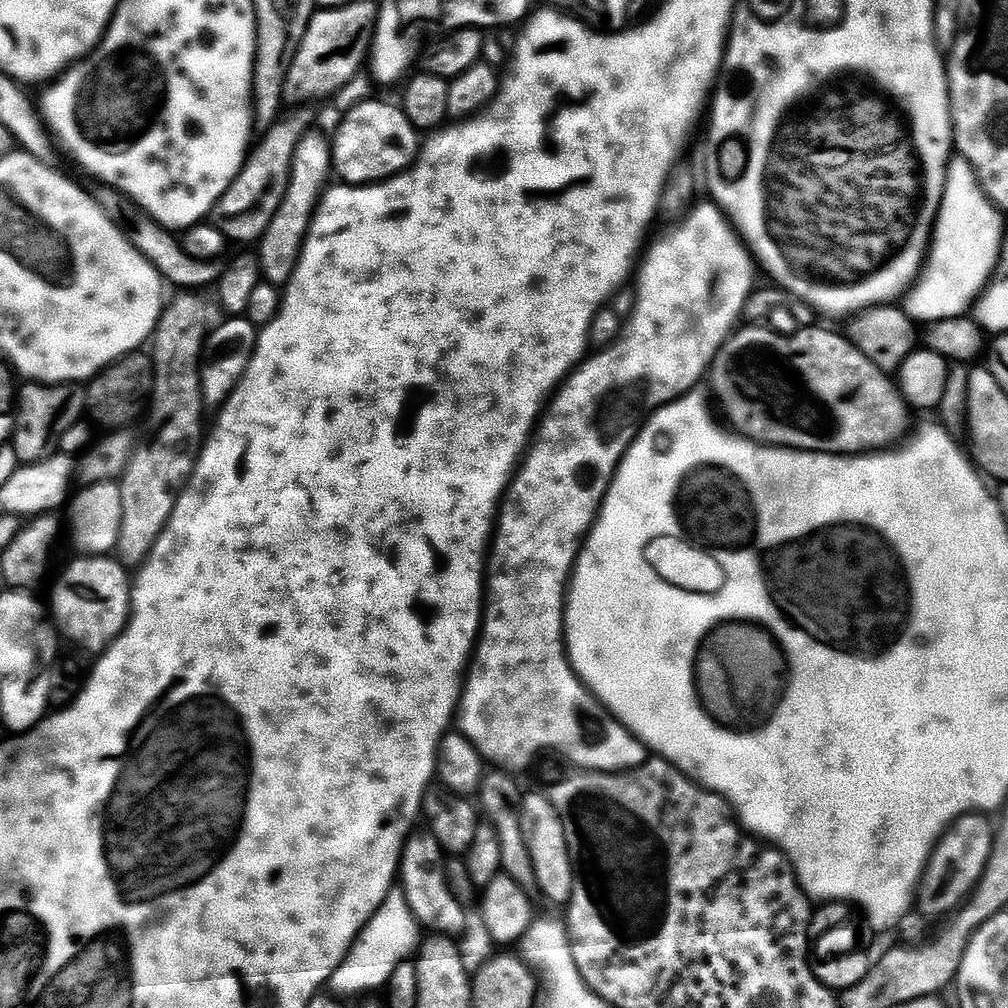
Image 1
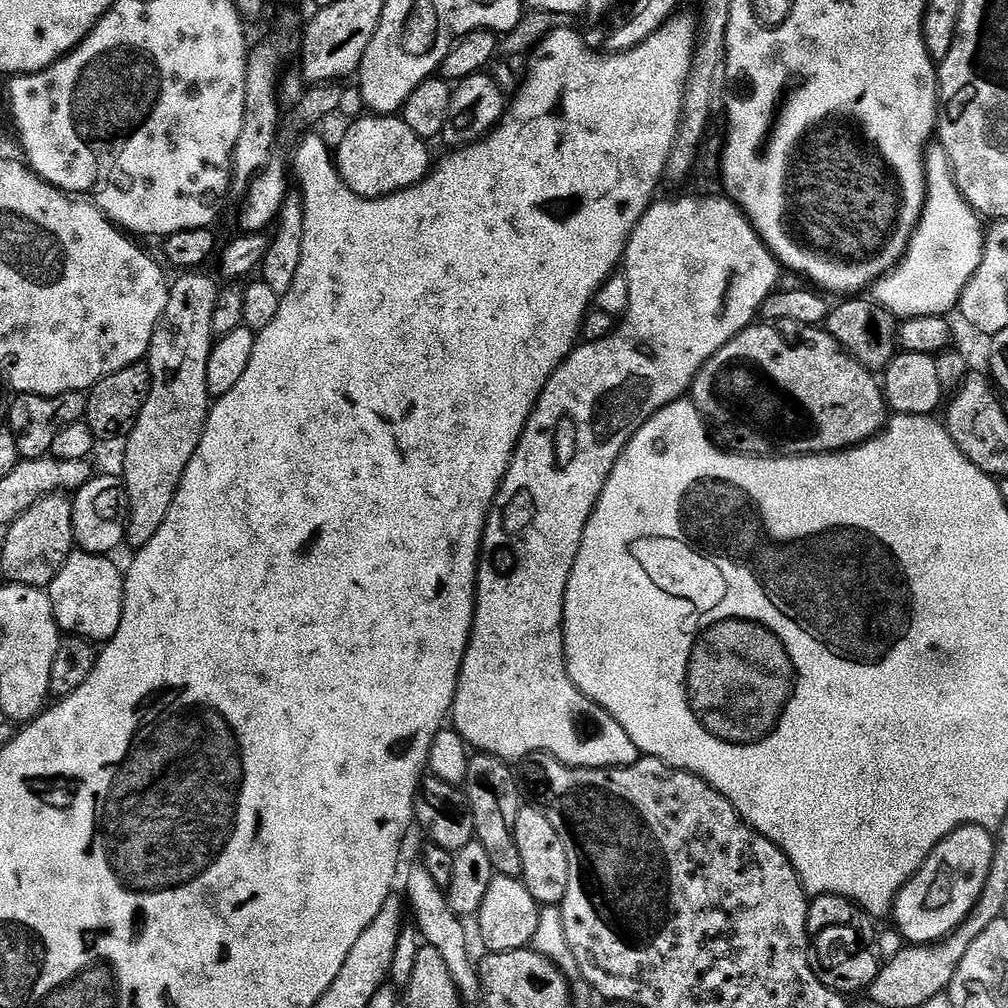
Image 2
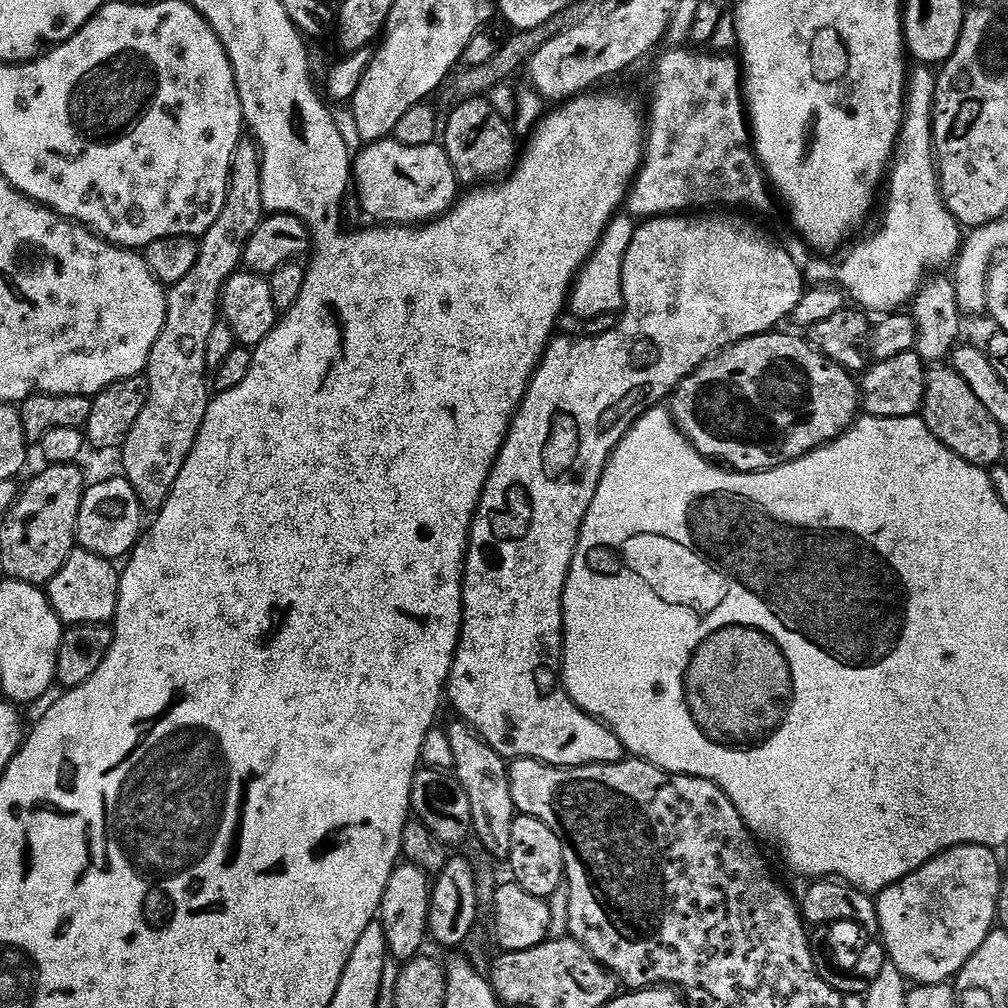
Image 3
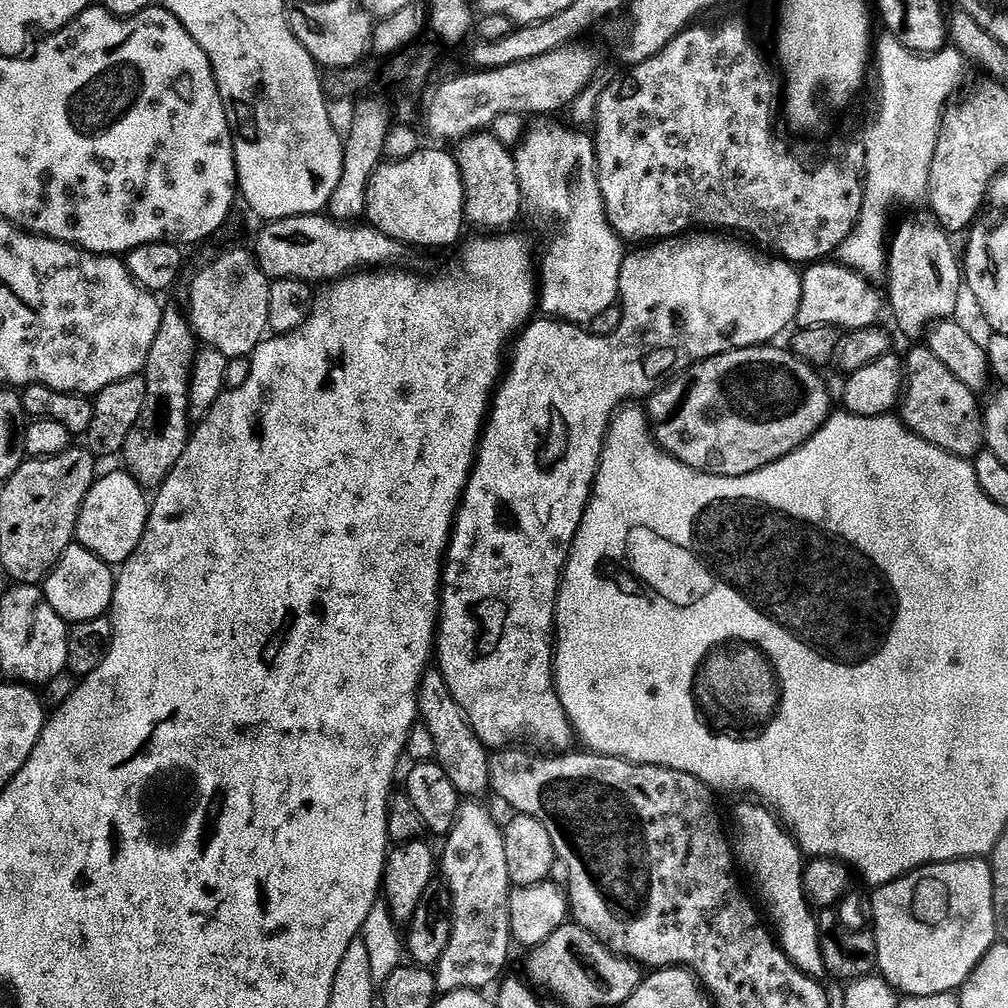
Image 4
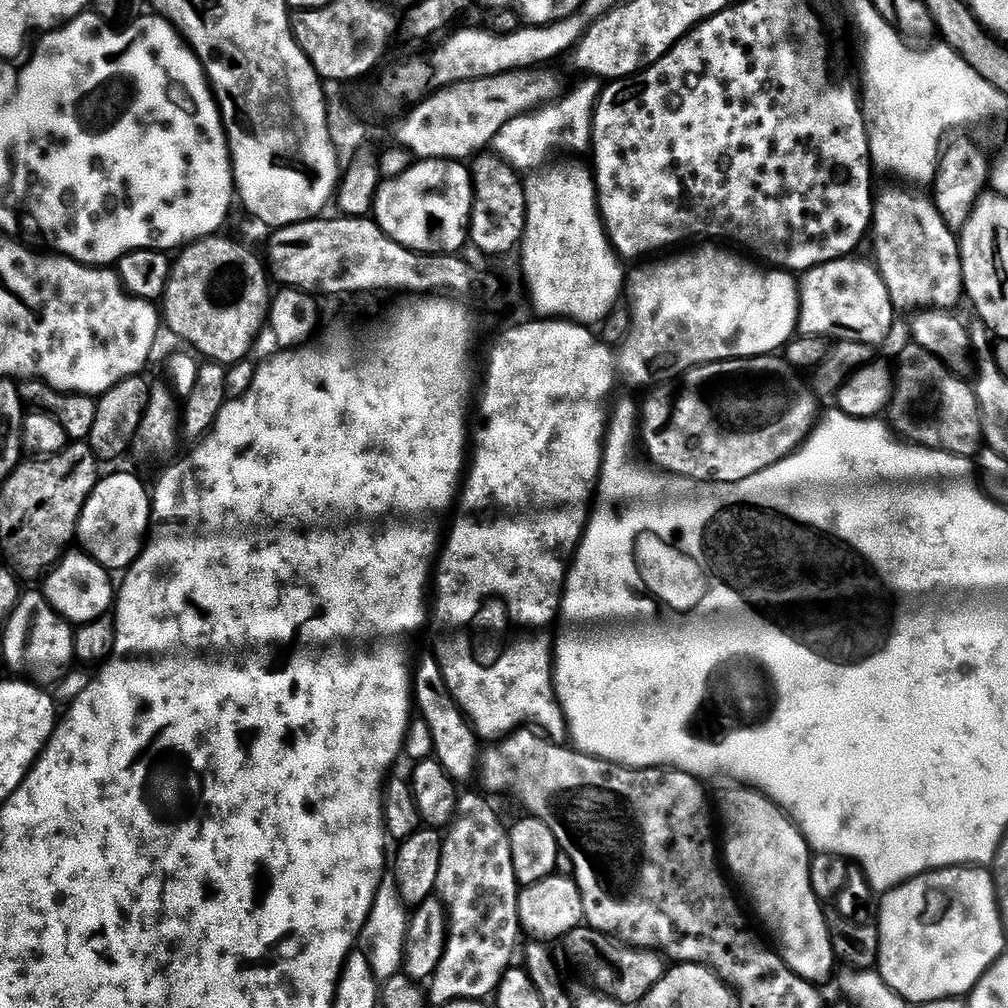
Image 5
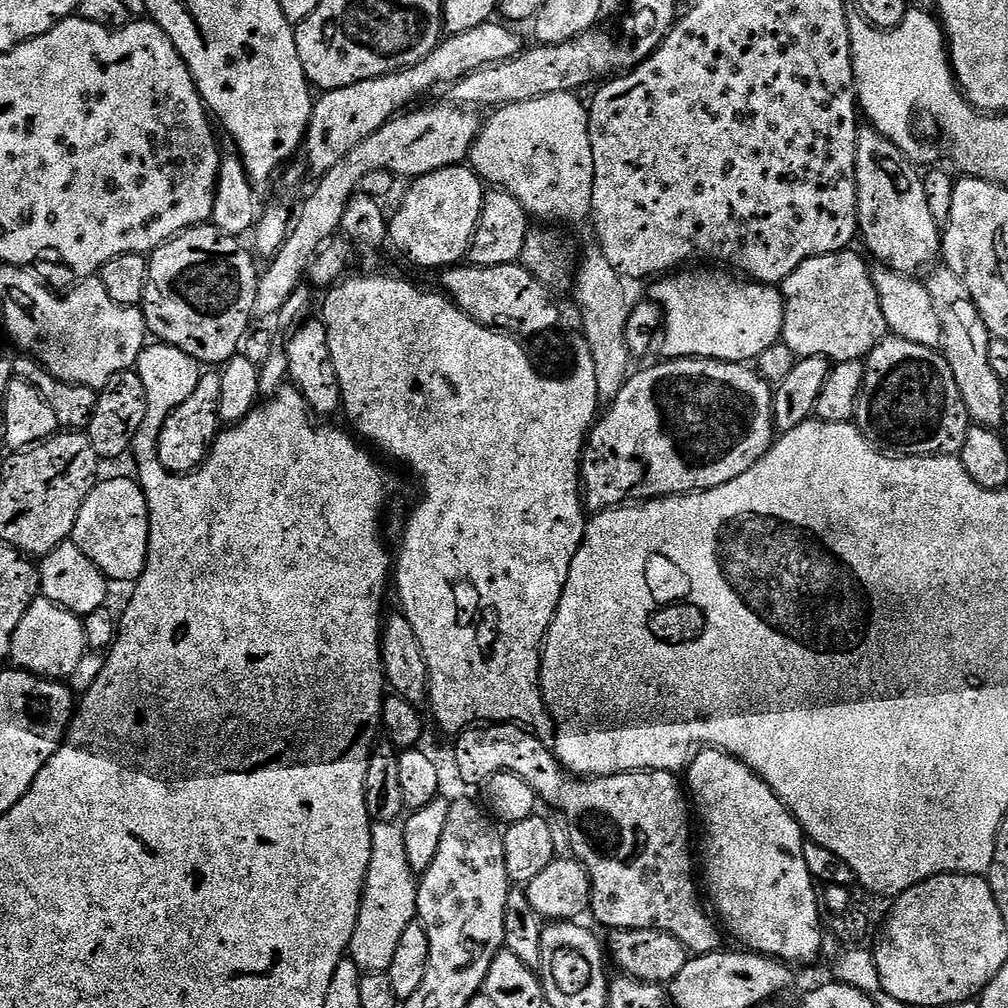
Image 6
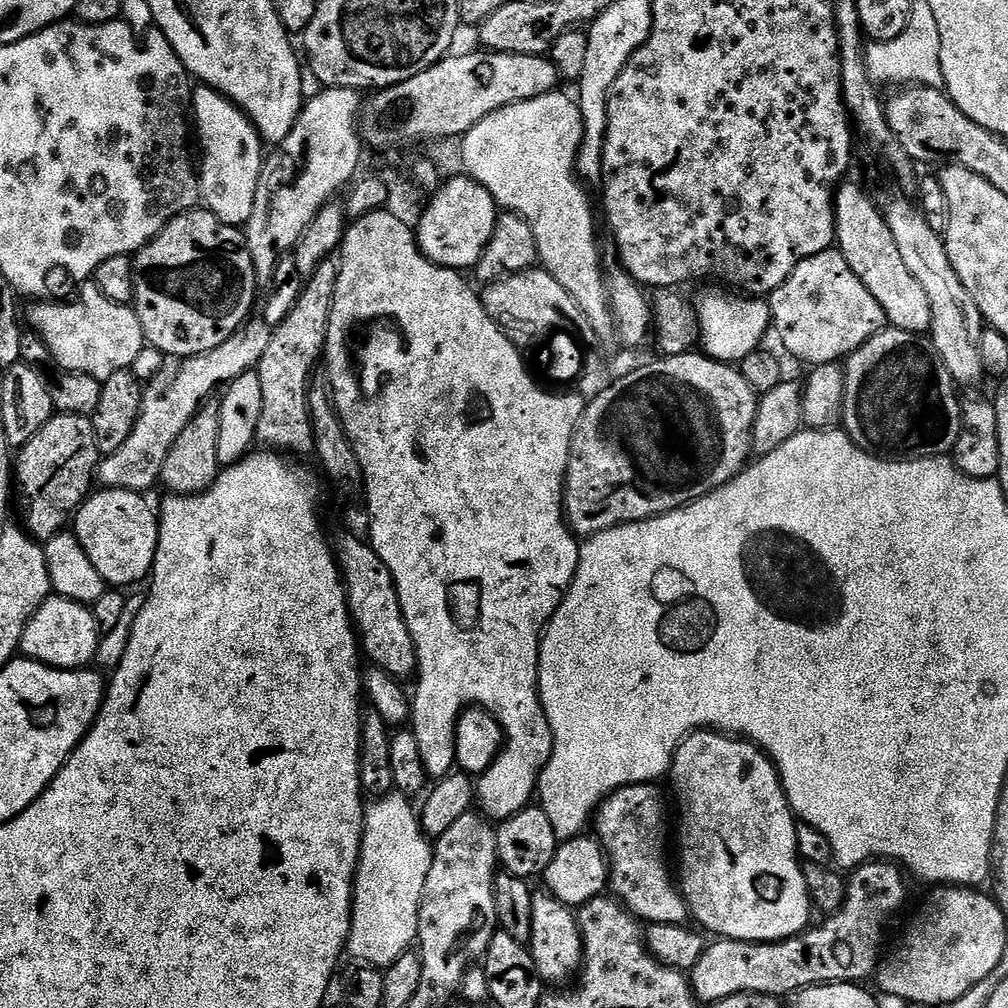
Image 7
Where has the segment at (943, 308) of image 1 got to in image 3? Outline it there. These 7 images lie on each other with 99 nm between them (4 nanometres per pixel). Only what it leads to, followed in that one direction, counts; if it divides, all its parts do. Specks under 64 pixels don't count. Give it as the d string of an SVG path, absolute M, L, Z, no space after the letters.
M920 66L916 70L906 80L904 124L900 127L900 137L886 176L888 205L884 208L884 225L873 236L857 239L842 254L845 255L840 262L830 261L832 259L824 256L812 256L802 266L809 285L836 283L853 305L872 314L891 314L903 309L920 291L926 273L951 259L953 261L959 255L962 243L961 225L944 204L935 169L932 101L936 99L937 73L928 66Z

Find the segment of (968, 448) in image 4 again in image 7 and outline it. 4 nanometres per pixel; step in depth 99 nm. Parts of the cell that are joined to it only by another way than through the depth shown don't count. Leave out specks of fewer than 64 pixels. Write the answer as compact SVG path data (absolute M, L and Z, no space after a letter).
M885 327L874 334L861 348L847 357L844 369L843 431L860 448L871 450L884 458L923 458L948 456L960 437L960 418L957 413L962 403L956 397L958 385L950 370L937 354L931 339L915 332Z

